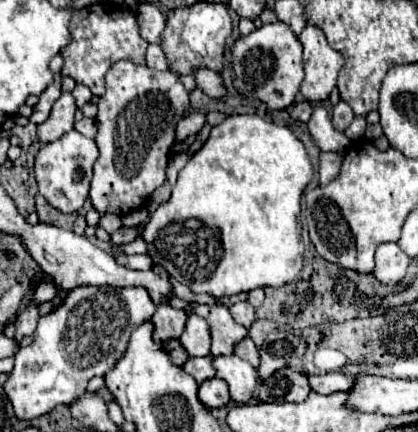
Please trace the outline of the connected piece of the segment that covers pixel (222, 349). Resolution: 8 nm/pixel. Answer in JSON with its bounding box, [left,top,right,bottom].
[193,304,249,356]

